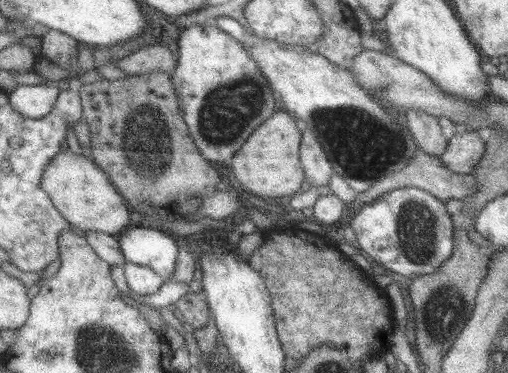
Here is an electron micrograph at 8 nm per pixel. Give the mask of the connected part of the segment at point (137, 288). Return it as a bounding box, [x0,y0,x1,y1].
[124,262,166,296]

